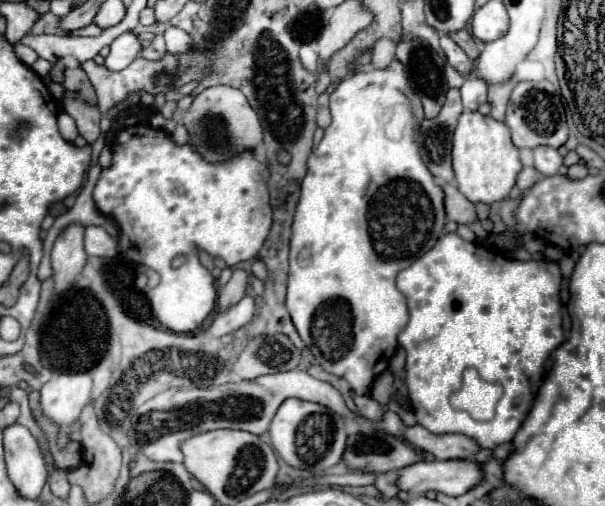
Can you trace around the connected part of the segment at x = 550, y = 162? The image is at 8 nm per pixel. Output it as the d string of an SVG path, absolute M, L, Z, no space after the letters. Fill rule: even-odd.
M537 147L533 149L533 157L535 157L535 169L541 175L557 175L559 167L563 165L563 157L553 147Z

